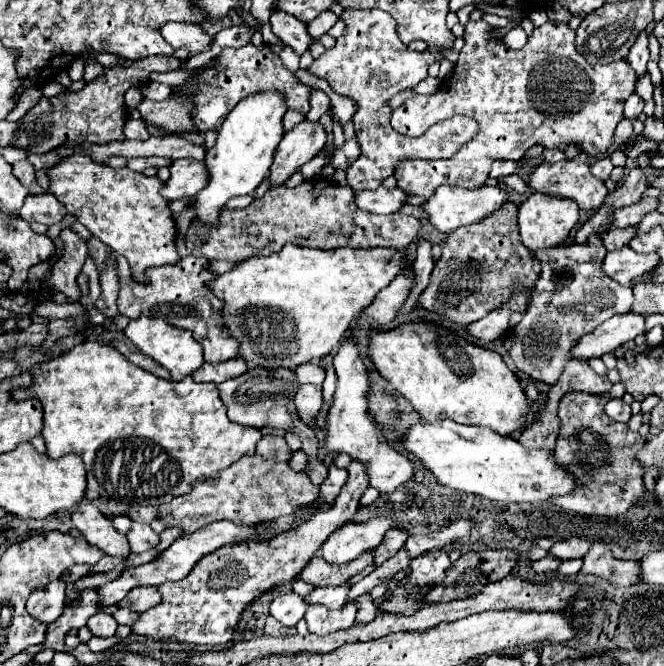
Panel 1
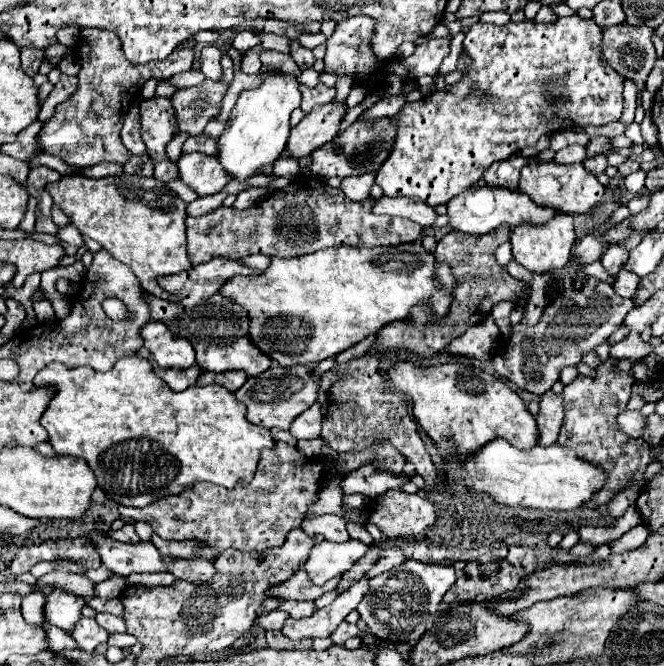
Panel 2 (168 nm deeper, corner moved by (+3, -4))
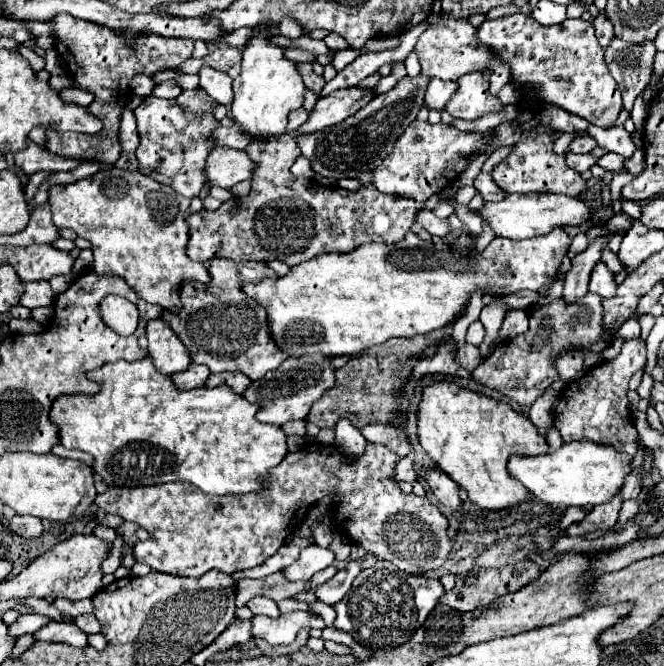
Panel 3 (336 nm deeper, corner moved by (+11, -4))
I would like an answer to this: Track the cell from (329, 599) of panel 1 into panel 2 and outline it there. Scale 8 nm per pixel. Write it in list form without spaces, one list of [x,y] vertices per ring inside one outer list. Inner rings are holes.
[[[285,601],[279,609],[289,613],[293,619],[305,619],[317,611],[317,605],[313,601]]]

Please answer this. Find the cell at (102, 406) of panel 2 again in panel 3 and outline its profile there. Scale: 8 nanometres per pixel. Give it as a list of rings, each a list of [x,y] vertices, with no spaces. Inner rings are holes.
[[[151,357],[135,363],[107,363],[89,373],[89,377],[101,385],[101,391],[97,395],[61,395],[55,399],[49,417],[59,425],[61,445],[93,455],[93,471],[99,473],[107,485],[161,485],[177,479],[193,483],[205,493],[241,495],[261,491],[263,485],[259,479],[267,479],[269,469],[277,467],[287,455],[287,435],[283,429],[279,425],[259,423],[255,413],[261,405],[249,403],[227,385],[179,391],[171,377],[153,369]]]

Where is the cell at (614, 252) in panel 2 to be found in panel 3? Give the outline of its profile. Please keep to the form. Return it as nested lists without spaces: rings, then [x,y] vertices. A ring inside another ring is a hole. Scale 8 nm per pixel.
[[[597,263],[593,267],[593,273],[591,273],[591,281],[589,281],[589,293],[595,293],[599,295],[601,299],[609,299],[613,297],[615,293],[615,285],[613,285],[613,273],[607,269],[605,263]]]

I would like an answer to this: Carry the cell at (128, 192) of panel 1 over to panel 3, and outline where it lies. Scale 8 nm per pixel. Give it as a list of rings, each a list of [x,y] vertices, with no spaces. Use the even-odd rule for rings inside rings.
[[[109,169],[109,171],[101,171],[97,175],[91,175],[87,179],[81,179],[81,181],[75,181],[71,185],[53,185],[49,189],[49,205],[51,205],[51,213],[53,213],[53,223],[57,227],[67,227],[67,229],[73,229],[79,237],[83,239],[89,239],[91,241],[91,249],[93,249],[93,255],[95,255],[95,265],[93,265],[93,271],[103,277],[103,275],[117,275],[117,277],[123,277],[127,281],[127,285],[143,299],[143,301],[149,301],[149,303],[157,303],[161,305],[163,309],[167,311],[179,311],[181,309],[181,301],[179,301],[179,291],[183,287],[183,283],[187,281],[199,281],[203,285],[207,285],[211,281],[211,275],[209,271],[205,269],[205,265],[199,261],[191,261],[187,257],[187,241],[189,241],[189,225],[187,225],[187,215],[189,215],[189,199],[185,199],[183,195],[175,193],[169,185],[161,185],[157,181],[153,181],[151,177],[139,173],[139,171],[125,171],[125,169]]]

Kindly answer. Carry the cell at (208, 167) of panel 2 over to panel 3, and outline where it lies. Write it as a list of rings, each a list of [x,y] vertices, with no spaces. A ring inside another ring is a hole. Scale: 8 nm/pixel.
[[[215,147],[207,161],[207,177],[213,187],[231,189],[235,183],[251,179],[255,163],[245,151],[231,147]]]

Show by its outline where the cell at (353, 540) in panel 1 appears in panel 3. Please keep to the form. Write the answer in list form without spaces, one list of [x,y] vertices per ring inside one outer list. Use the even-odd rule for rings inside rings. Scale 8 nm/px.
[[[309,545],[305,549],[301,549],[301,555],[295,563],[291,563],[289,567],[283,567],[281,573],[285,579],[289,581],[309,581],[309,577],[313,577],[313,573],[329,567],[333,563],[333,553],[329,549],[323,549],[319,545]]]

